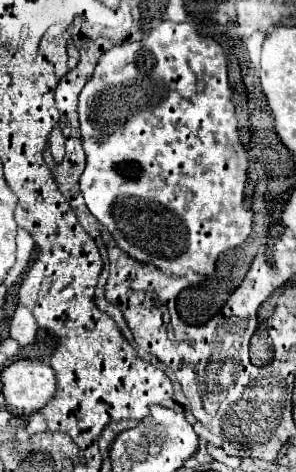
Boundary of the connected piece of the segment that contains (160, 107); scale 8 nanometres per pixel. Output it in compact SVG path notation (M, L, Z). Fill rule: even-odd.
M162 21L148 35L148 39L138 41L138 43L124 43L124 45L108 49L100 57L92 79L84 85L84 89L80 93L78 113L80 113L82 145L86 151L86 169L80 177L80 189L84 195L86 207L102 225L108 227L108 231L116 239L118 247L128 251L128 255L132 255L132 259L150 263L150 265L158 267L160 271L172 273L172 275L186 275L188 271L196 271L200 275L210 277L214 275L216 259L226 249L234 249L248 239L248 235L252 233L252 211L244 209L242 201L245 204L246 196L249 195L251 205L249 209L252 210L252 195L256 189L256 177L252 177L248 171L248 157L246 157L246 151L238 137L238 121L234 115L232 91L228 85L228 61L226 61L224 49L218 43L214 43L214 39L190 37L190 23L178 25L172 21Z

